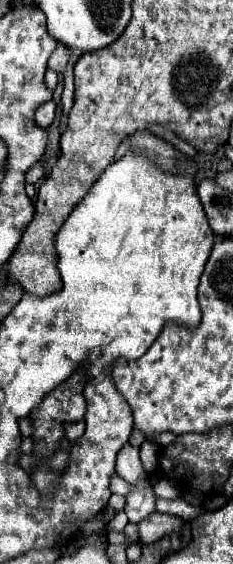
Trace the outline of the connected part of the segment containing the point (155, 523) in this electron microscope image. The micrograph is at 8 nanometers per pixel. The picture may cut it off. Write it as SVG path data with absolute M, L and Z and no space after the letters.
M155 511L147 519L137 523L137 529L139 529L139 543L147 545L147 543L159 541L165 533L181 529L181 519L175 515L165 515Z

